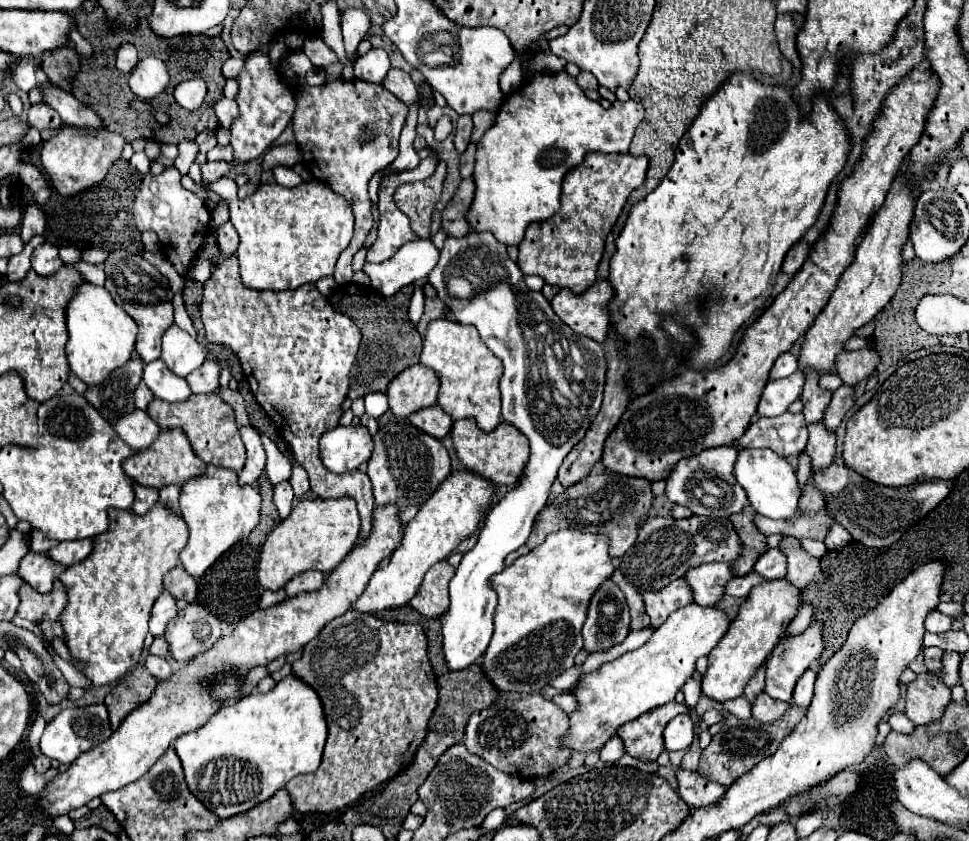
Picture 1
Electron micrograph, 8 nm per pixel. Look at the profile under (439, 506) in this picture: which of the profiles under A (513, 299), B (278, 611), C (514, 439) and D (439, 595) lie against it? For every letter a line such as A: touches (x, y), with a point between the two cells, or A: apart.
A: touches (484, 514)
B: touches (365, 585)
C: touches (481, 475)
D: touches (423, 578)

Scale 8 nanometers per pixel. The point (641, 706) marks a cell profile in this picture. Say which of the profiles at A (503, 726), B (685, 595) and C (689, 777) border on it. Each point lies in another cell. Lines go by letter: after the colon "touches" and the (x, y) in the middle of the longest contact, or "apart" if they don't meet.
A: touches (565, 736)
B: touches (671, 614)
C: apart

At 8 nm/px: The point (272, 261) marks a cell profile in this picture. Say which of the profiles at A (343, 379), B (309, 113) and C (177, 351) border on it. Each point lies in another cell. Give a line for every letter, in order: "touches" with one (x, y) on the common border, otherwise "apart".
A: touches (266, 289)
B: touches (352, 212)
C: apart

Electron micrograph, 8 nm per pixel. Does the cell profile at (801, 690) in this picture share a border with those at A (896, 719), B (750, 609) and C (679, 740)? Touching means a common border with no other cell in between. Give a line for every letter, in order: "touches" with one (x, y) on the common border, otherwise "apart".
A: apart
B: apart
C: apart

